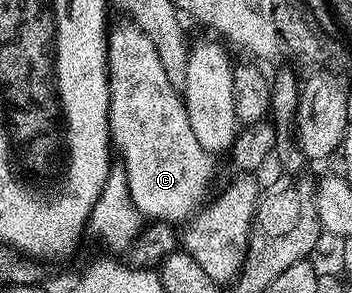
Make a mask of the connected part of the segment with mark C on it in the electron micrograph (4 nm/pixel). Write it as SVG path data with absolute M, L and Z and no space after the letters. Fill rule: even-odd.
M128 20L125 23L125 26L113 25L108 35L108 132L119 157L120 154L124 157L122 169L126 172L128 191L137 210L152 222L181 224L207 196L208 185L216 174L217 159L209 150L202 148L202 144L198 144L198 136L194 136L190 128L181 91L170 84L170 76L166 76L162 56L158 54L158 48L154 48L154 40L150 40L150 36L146 36L146 32L142 32L135 22Z

